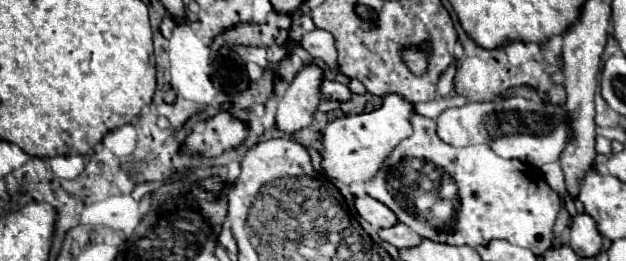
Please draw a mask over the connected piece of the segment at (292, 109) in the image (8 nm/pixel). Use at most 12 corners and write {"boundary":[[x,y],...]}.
{"boundary":[[305,66],[277,108],[277,128],[311,124],[321,102],[323,70]]}

